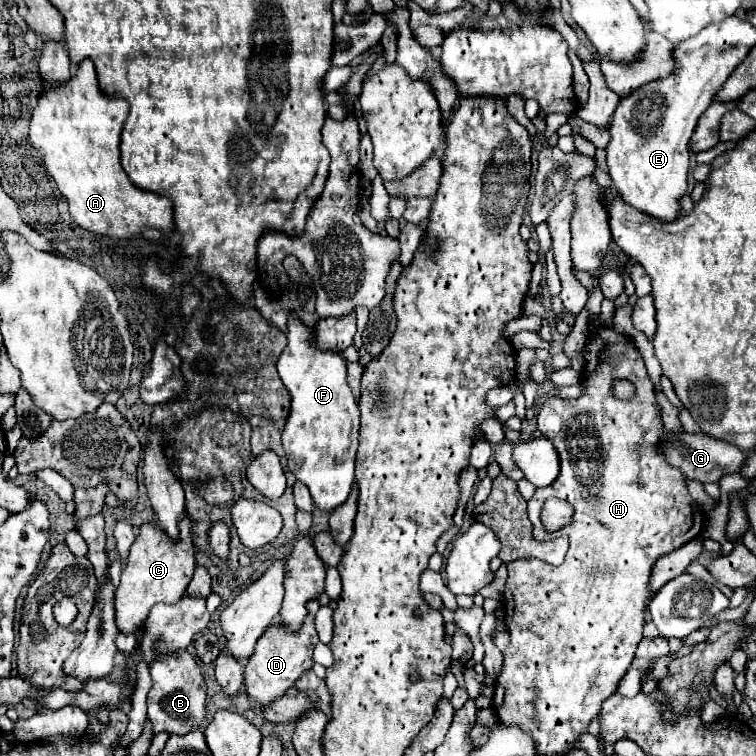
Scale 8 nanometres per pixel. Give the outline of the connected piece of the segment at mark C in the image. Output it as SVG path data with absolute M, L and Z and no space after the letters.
M185 513L179 519L177 539L167 537L155 521L145 523L139 529L135 543L131 545L127 565L121 573L121 585L115 591L115 621L119 631L135 633L155 603L177 603L177 599L185 595L185 589L195 571L195 545L191 527L193 519Z

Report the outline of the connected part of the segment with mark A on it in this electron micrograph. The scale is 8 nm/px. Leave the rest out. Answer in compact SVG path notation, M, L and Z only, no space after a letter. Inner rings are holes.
M89 59L75 69L73 79L67 83L57 87L43 83L43 87L45 93L33 109L29 141L43 155L47 173L69 201L71 219L85 231L115 237L117 241L131 241L145 229L155 229L167 239L175 229L171 199L135 187L121 167L119 143L129 103L123 97L107 95L99 87Z

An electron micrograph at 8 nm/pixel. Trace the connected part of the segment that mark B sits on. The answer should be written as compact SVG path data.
M177 651L173 655L157 655L151 661L149 671L151 671L153 687L147 695L147 707L149 707L147 713L149 713L149 719L153 721L153 731L183 735L187 731L203 727L207 685L199 671L199 661L193 655L187 655L187 651Z

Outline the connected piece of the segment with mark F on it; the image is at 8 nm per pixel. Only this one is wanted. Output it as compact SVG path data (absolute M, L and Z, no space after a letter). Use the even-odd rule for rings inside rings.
M289 315L287 321L287 347L277 361L277 371L291 393L291 413L283 431L283 449L287 453L289 471L303 481L313 501L323 511L333 511L337 505L345 503L355 481L355 453L359 441L359 407L347 385L347 359L337 351L321 351L315 347L315 329L307 327L299 317Z

